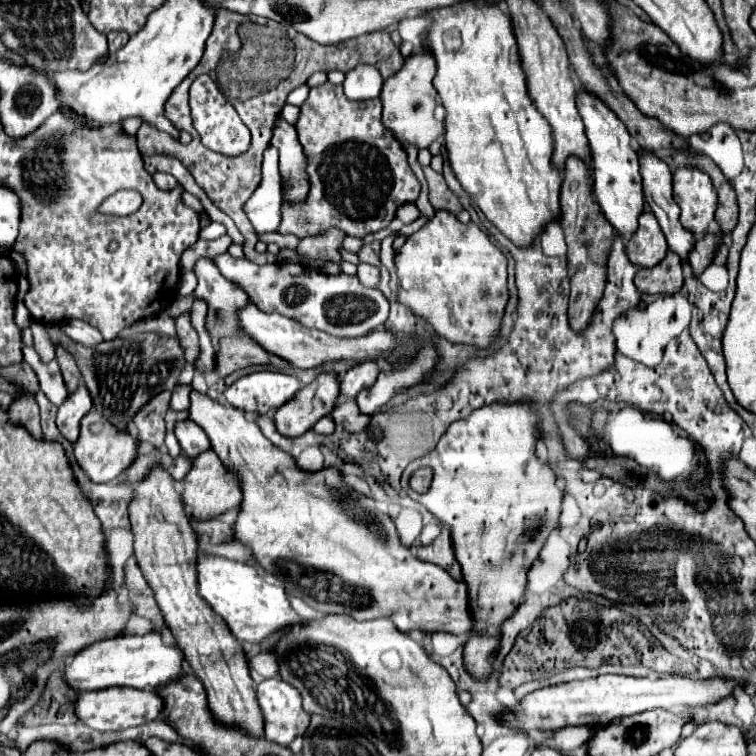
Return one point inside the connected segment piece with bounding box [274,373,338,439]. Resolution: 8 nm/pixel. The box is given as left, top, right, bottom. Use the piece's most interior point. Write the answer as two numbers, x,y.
316,399

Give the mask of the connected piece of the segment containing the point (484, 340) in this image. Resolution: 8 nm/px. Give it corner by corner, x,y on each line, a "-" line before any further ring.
448,211
436,215
394,255
398,275
398,301
422,315
438,335
454,343
488,347
508,301
506,257
474,223
460,223

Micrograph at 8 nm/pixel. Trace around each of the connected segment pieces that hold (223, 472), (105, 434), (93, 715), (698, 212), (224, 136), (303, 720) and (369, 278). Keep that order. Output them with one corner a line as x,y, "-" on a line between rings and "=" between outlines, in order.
208,449
192,459
192,469
184,479
184,499
188,515
196,519
210,519
238,505
242,501
242,491
238,479
232,473
228,473
228,469
224,469
224,463
218,459
218,455
212,449
=
98,411
86,413
82,419
80,437
74,443
74,457
82,471
88,475
94,483
110,483
114,481
126,467
130,467
136,459
136,445
134,439
128,433
120,433
116,427
112,427
=
100,689
98,693
80,693
76,715
96,731
118,731
154,721
164,709
164,701
156,691
146,689
=
680,167
674,173
672,189
674,201
682,209
682,227
686,227
686,231
694,233
696,239
700,239
714,221
714,211
718,205
710,177
706,177
706,173
702,173
700,169
=
198,75
196,81
190,87
190,115
192,125
198,131
201,142
206,148
222,153
226,157
238,157
248,151
250,147
250,131
240,121
236,109
226,101
226,97
220,93
216,83
210,79
210,75
=
264,679
256,691
268,741
286,747
306,733
310,715
302,709
302,697
292,685
282,679
=
360,263
360,281
368,287
378,287
378,267
372,267
368,263

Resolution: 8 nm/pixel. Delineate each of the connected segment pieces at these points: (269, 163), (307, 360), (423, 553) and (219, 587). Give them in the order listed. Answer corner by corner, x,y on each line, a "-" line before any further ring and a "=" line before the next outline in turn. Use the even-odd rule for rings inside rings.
268,147
262,163
262,181
242,209
258,233
276,233
282,219
280,203
282,193
280,193
278,149
=
254,303
238,309
238,325
242,325
242,333
246,333
252,341
258,341
258,345
262,345
268,353
286,359
294,367
318,367
328,359
386,359
388,351
396,347
396,339
390,331
370,333
358,339
340,339
316,329
308,329
280,313
264,313
=
442,527
440,535
436,537
434,543
430,543
426,547
418,547
416,557
420,561
428,561
428,563
434,563
434,565
446,569
456,579
462,579
462,571
460,571
460,565
454,557
454,547
452,547
452,541
450,541
448,527
=
200,555
198,557
198,587
200,595
210,603
210,607
226,621
232,635
244,643
260,643
268,635
304,625
304,621
290,607
290,601
282,585
266,585
258,577
256,569
224,559
220,555

